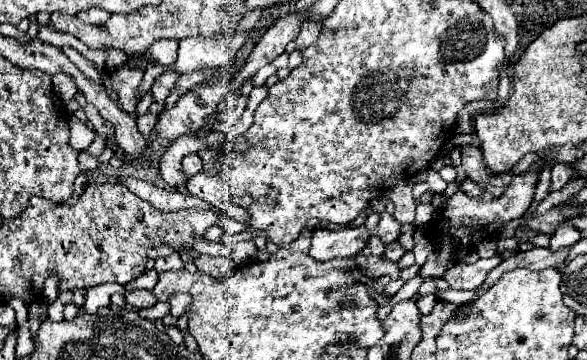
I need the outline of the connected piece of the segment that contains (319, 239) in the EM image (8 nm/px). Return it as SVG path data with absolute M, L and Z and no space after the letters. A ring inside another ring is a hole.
M365 226L347 230L317 228L311 236L309 256L313 256L319 262L327 262L333 258L353 258L367 244L369 236L371 234L365 230Z

